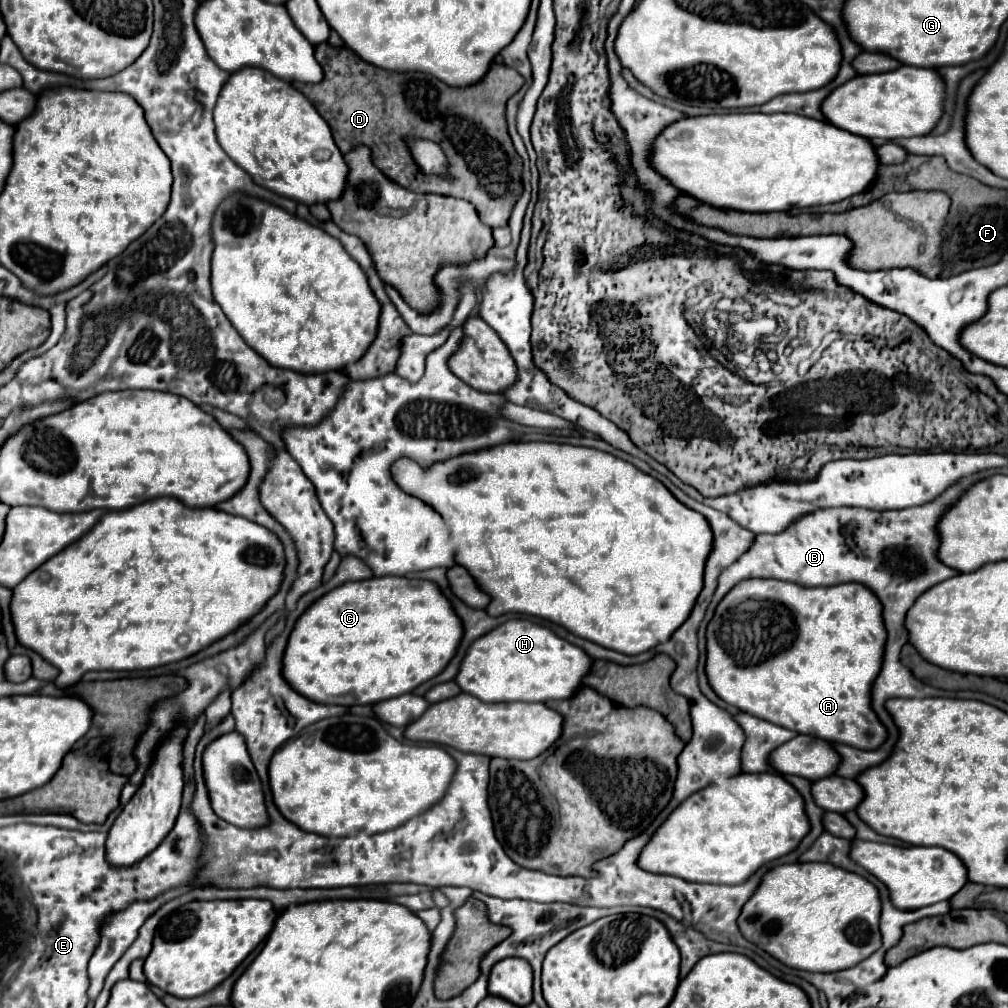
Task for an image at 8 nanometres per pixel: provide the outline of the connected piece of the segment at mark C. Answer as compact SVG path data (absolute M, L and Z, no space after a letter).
M373 577L373 579L365 579L365 581L355 581L355 583L345 583L333 591L329 591L327 595L323 595L321 599L317 599L295 623L295 629L289 637L287 643L287 653L285 653L285 661L283 661L283 673L287 673L287 681L291 681L291 685L295 685L295 689L299 689L299 693L303 693L303 697L311 697L311 701L327 701L333 705L345 705L345 707L353 707L353 705L375 705L379 701L391 699L391 697L399 697L405 695L409 691L413 691L415 687L419 687L421 683L433 679L435 675L439 675L449 661L455 657L457 647L463 639L463 623L457 617L451 601L441 593L441 589L437 587L437 583L433 581L425 581L419 579L407 579L407 577Z

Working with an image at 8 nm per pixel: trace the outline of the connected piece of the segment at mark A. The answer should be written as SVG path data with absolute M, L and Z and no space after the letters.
M747 579L735 585L735 589L731 589L727 597L715 609L715 615L707 627L707 667L705 669L707 669L707 677L713 691L725 703L741 709L743 713L771 721L775 725L787 727L803 735L873 751L873 749L879 749L887 741L887 729L883 727L875 711L871 709L871 689L873 689L873 681L881 673L885 643L887 643L887 629L883 621L883 605L877 599L877 595L861 583L841 583L835 587L801 587L797 583L787 583L787 581L777 581L777 579Z

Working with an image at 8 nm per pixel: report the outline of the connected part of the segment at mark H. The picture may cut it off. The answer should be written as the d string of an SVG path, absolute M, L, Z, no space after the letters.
M511 619L469 647L455 681L465 693L485 703L547 703L575 695L591 665L593 659L581 647L559 639L551 629L525 619Z

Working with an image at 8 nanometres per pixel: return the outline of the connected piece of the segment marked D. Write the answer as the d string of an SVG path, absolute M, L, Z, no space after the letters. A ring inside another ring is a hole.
M329 43L315 47L315 57L323 67L325 79L319 85L295 85L319 111L319 115L327 121L333 131L333 139L337 147L347 153L351 147L367 145L373 151L373 163L395 183L403 185L415 193L439 193L457 199L469 201L481 219L483 225L495 229L505 227L517 199L523 193L523 161L517 155L505 119L505 107L509 97L513 97L523 87L523 77L515 73L515 69L507 69L505 65L493 63L489 73L475 85L465 89L453 89L443 85L431 75L425 73L391 73L385 69L375 69L373 65L361 61L353 51L347 47L339 49L331 47ZM409 137L413 139L429 139L441 145L449 161L449 175L451 179L443 179L437 175L425 175L419 171L417 163L411 157Z

